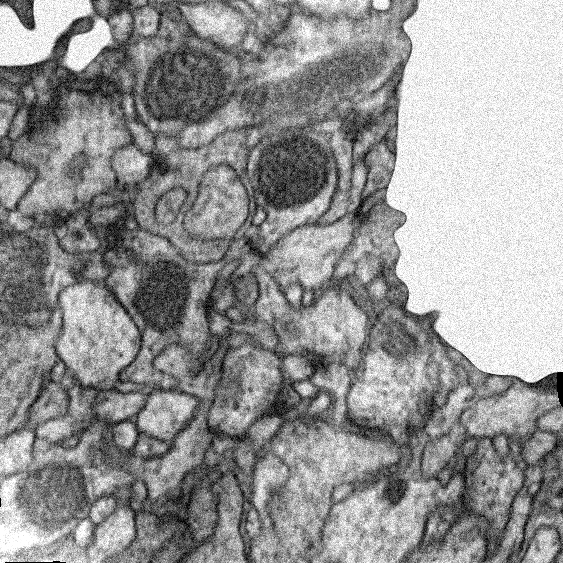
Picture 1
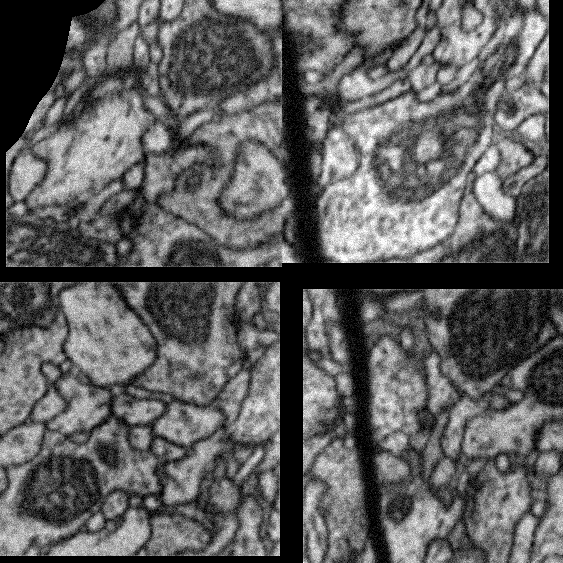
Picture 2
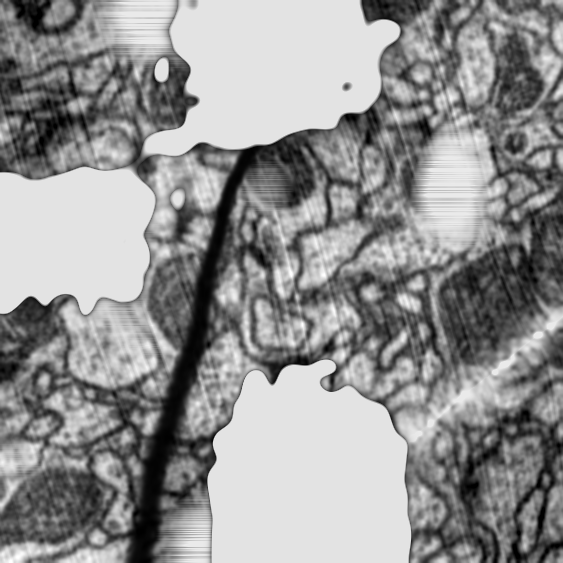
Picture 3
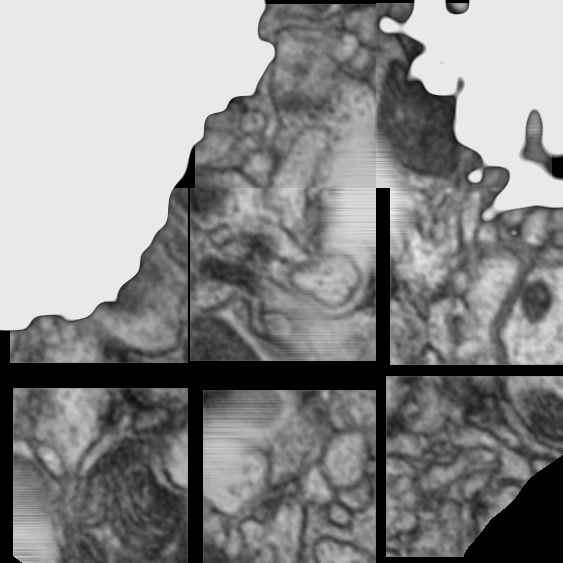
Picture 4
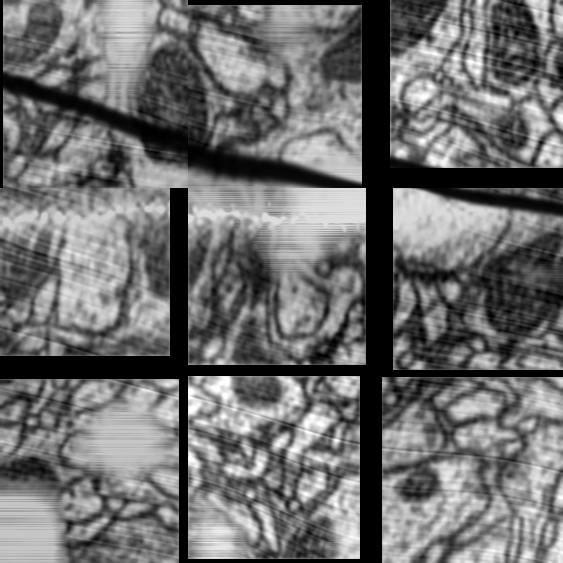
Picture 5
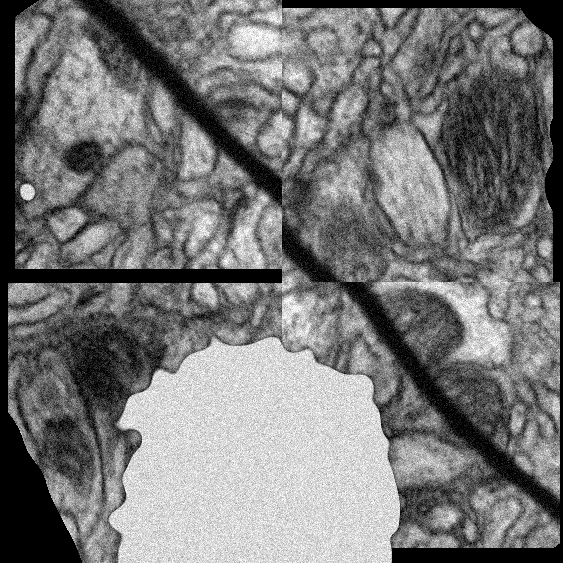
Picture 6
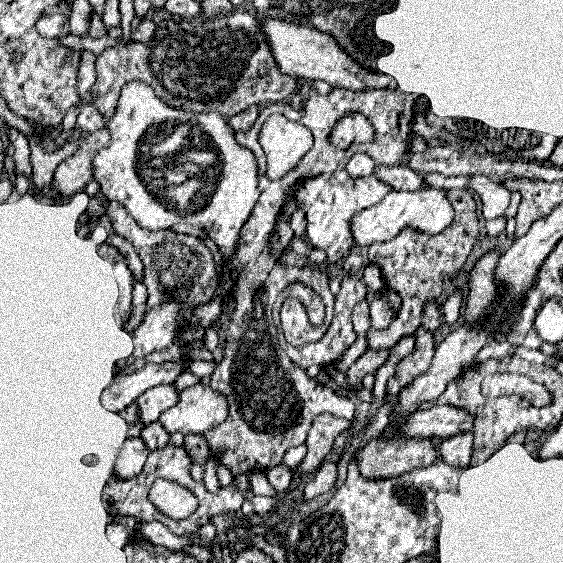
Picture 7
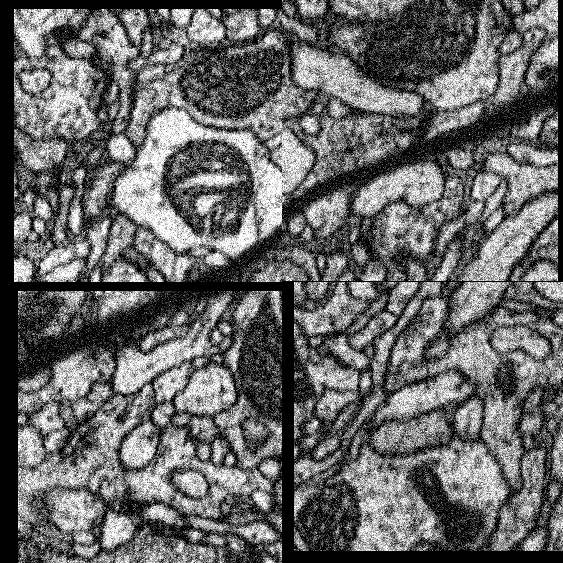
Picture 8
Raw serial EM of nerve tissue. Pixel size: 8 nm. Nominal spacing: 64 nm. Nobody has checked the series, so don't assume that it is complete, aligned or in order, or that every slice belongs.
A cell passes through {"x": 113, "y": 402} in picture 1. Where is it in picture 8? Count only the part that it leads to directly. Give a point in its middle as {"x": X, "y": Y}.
{"x": 168, "y": 386}

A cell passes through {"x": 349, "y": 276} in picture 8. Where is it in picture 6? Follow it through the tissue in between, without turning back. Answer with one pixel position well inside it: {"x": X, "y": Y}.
{"x": 227, "y": 261}

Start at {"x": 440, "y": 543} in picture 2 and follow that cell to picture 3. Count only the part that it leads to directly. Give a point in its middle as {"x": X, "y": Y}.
{"x": 426, "y": 545}

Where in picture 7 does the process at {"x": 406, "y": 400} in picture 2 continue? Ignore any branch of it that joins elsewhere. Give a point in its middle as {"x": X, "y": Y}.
{"x": 367, "y": 364}

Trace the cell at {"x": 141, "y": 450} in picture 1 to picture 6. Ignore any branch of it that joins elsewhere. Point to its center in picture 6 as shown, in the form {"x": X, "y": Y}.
{"x": 282, "y": 100}

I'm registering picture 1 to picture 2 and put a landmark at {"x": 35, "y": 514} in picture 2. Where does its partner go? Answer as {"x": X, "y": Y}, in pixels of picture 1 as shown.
{"x": 22, "y": 525}

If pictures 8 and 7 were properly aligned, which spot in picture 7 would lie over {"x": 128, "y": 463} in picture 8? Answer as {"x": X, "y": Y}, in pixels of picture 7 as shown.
{"x": 118, "y": 477}

